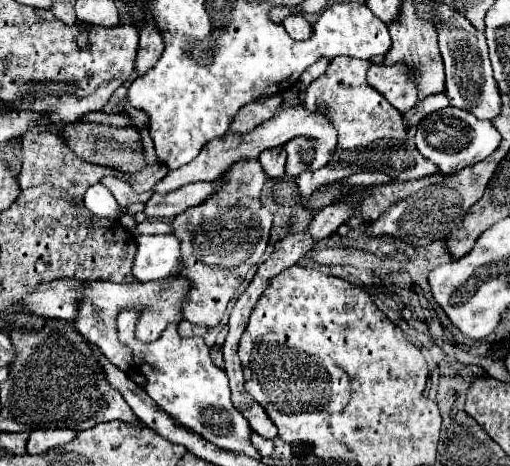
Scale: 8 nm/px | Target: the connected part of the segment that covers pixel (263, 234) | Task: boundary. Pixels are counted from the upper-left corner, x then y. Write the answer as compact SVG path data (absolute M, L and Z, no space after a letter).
M258 160L234 164L218 180L222 186L218 194L212 194L206 202L192 206L172 220L174 236L182 242L182 260L186 266L182 276L192 278L194 282L194 288L188 292L182 306L188 322L206 328L216 326L246 272L262 260L272 228L272 214L260 204L260 192L266 180L268 176Z

